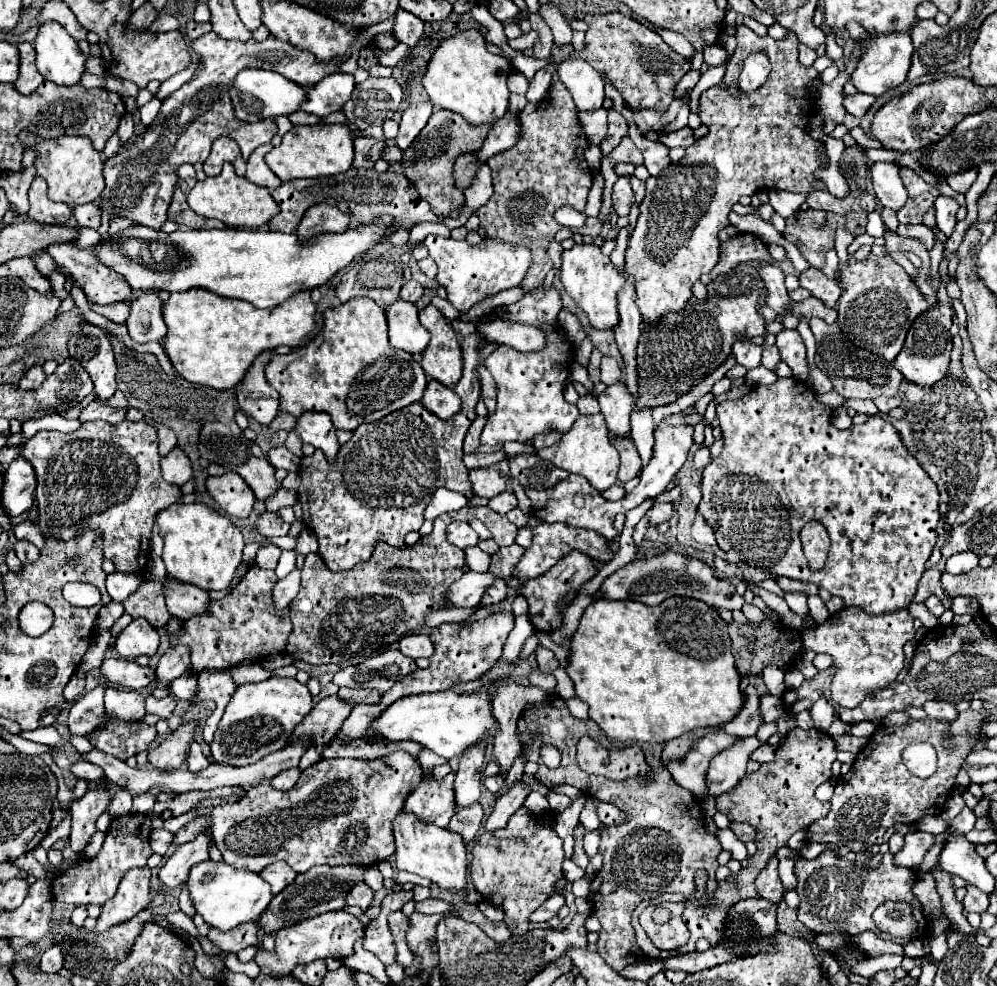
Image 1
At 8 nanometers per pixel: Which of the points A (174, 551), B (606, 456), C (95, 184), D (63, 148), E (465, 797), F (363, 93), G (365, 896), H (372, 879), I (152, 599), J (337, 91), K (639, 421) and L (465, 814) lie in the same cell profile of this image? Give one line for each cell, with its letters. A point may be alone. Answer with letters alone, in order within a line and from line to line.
A
B
C D
E
F
G
H
I
J
K
L

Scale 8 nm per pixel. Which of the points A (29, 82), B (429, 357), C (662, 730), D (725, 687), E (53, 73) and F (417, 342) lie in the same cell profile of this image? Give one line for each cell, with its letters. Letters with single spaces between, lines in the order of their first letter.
A
B
C D
E
F

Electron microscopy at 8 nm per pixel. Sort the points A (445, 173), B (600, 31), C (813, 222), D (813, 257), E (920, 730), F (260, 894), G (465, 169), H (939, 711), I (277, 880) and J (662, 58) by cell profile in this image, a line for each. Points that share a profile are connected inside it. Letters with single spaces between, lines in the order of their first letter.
A
B J
C D
E
F
G
H
I

